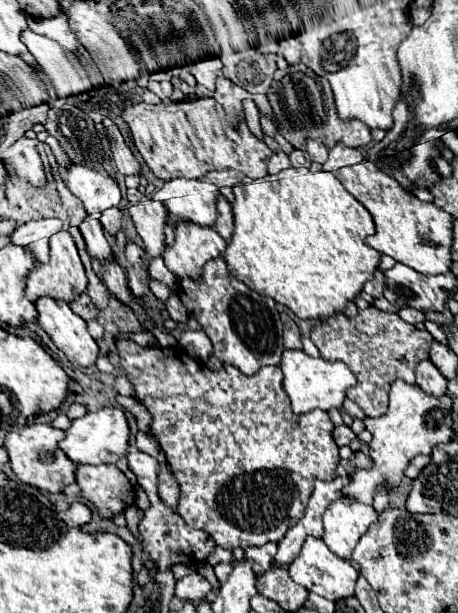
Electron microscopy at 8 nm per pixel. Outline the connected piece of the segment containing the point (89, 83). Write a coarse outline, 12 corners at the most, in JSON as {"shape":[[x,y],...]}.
{"shape":[[29,28],[21,42],[49,76],[59,98],[105,85],[100,72]]}

